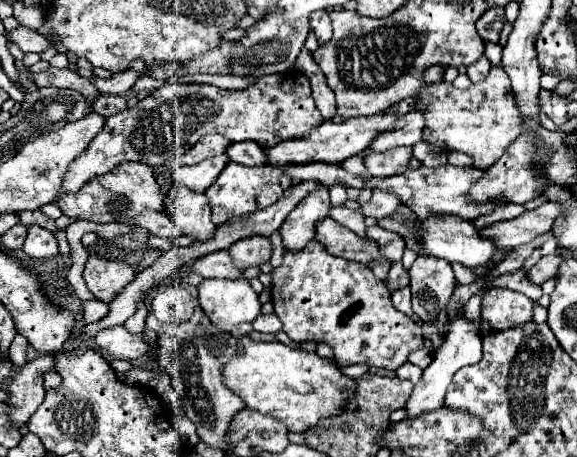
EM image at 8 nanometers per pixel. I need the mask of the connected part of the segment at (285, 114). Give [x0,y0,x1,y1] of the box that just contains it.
[62,68,324,194]

